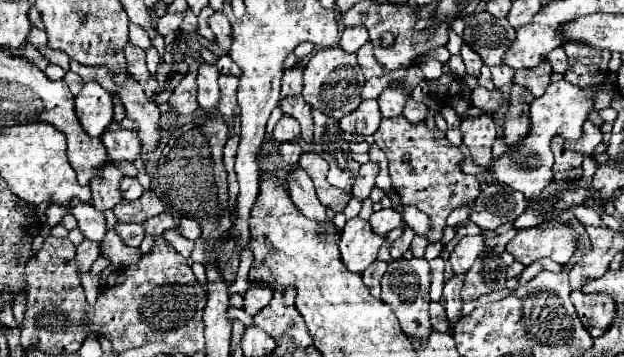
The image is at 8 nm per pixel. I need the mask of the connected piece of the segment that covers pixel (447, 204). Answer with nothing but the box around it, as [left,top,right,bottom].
[373,116,479,242]

